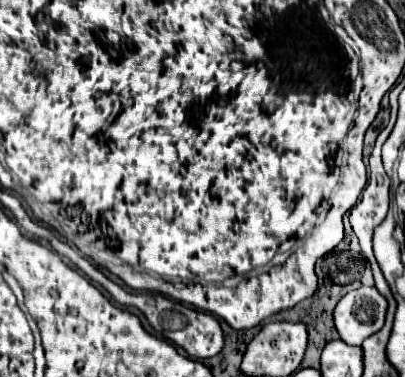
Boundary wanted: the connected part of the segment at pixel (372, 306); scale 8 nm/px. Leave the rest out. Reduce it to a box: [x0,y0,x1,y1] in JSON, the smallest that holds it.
[335,287,387,345]

